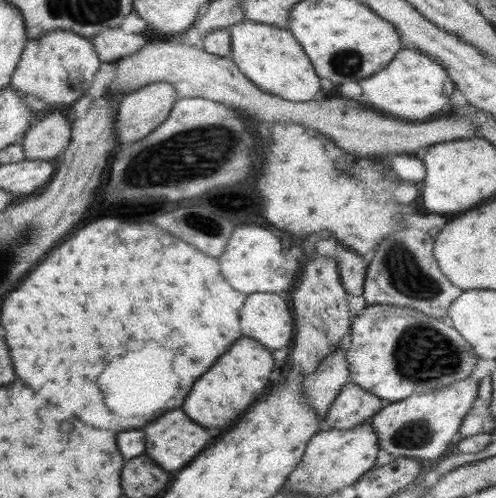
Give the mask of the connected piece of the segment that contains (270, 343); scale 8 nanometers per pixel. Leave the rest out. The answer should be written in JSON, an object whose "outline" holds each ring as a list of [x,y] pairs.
{"outline":[[[250,294],[240,312],[243,336],[260,340],[268,350],[291,347],[295,326],[286,295]]]}

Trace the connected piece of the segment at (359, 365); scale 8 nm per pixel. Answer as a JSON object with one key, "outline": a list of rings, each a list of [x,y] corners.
{"outline":[[[366,304],[362,314],[351,317],[345,353],[349,382],[391,403],[468,378],[480,359],[453,326],[412,308],[392,304]]]}

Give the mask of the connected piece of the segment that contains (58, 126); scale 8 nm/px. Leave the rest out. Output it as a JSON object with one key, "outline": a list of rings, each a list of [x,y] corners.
{"outline":[[[54,112],[31,124],[20,141],[28,160],[56,161],[71,142],[71,119],[66,112]]]}

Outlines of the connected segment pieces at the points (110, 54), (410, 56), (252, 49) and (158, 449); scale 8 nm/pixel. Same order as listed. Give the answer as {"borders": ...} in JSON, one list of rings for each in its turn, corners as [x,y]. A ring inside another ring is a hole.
{"borders":[[[[120,27],[101,30],[90,39],[101,63],[133,55],[146,44],[146,38],[140,33],[124,32]]],[[[402,47],[384,70],[376,72],[374,76],[366,80],[360,80],[361,102],[368,100],[372,106],[392,116],[400,116],[400,120],[428,120],[432,114],[440,114],[440,112],[449,110],[450,98],[457,89],[454,81],[446,76],[446,72],[441,64],[430,60],[427,54]]],[[[251,20],[236,22],[232,27],[219,28],[203,38],[206,52],[231,57],[240,72],[264,92],[292,102],[308,102],[322,95],[322,80],[316,76],[313,64],[289,29]]],[[[170,410],[152,424],[144,428],[146,436],[146,454],[164,470],[180,470],[184,468],[198,452],[202,452],[210,442],[210,432],[198,424],[194,424],[182,410]]]]}

